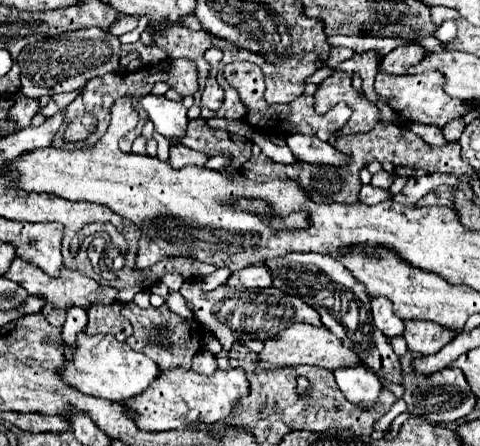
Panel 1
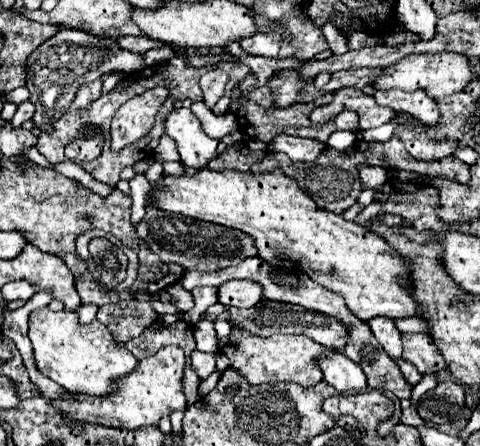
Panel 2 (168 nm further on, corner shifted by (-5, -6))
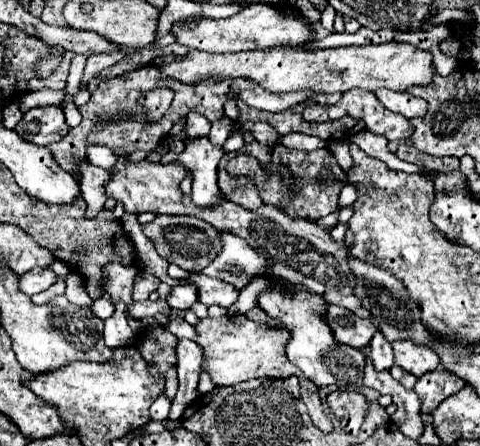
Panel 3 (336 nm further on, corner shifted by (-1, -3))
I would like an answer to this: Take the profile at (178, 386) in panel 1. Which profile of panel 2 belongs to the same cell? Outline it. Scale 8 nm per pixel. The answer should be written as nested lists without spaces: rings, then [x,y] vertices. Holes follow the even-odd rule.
[[[165,346],[155,356],[141,360],[135,370],[123,378],[119,378],[115,388],[105,396],[87,396],[71,392],[69,400],[53,400],[53,408],[63,412],[67,424],[99,424],[109,428],[143,428],[157,426],[163,414],[171,414],[175,410],[185,410],[185,394],[183,394],[183,350],[179,346]]]

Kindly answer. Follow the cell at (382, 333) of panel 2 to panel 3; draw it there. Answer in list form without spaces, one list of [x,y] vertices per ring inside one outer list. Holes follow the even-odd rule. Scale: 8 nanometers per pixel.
[[[377,331],[375,337],[371,339],[371,359],[377,371],[381,369],[391,369],[393,365],[393,353],[391,353],[391,343]]]

